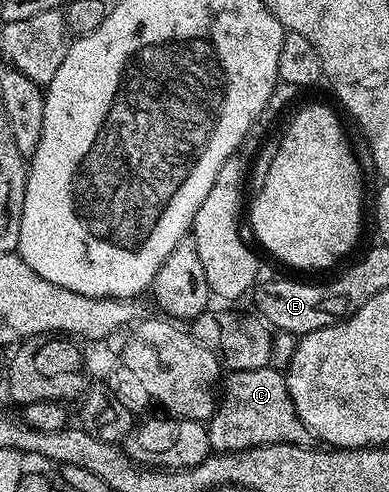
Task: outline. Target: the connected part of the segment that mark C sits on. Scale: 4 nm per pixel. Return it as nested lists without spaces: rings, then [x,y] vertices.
[[[269,367],[255,369],[254,371],[229,372],[222,381],[222,396],[216,406],[216,412],[212,414],[212,420],[207,422],[208,434],[213,450],[217,453],[237,453],[263,445],[308,445],[310,434],[298,411],[294,411],[294,403],[290,399],[288,384],[284,373],[279,368]]]

